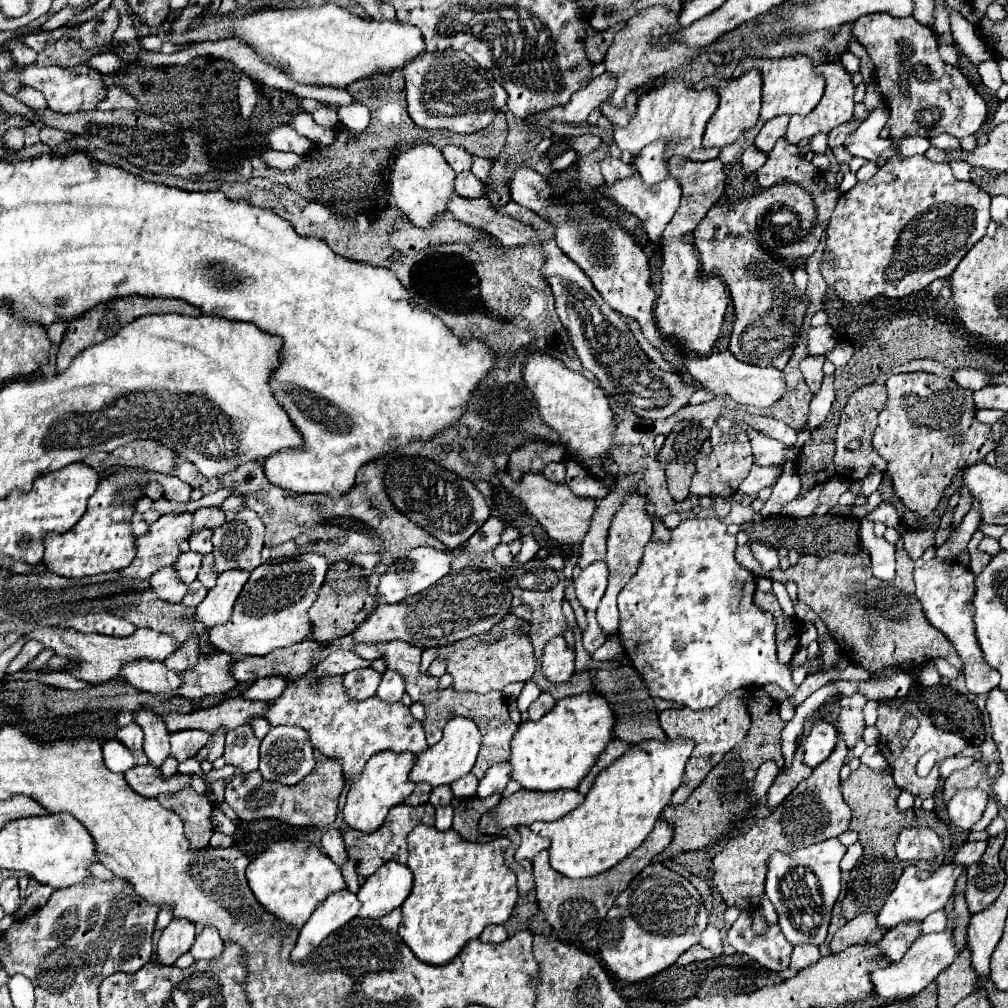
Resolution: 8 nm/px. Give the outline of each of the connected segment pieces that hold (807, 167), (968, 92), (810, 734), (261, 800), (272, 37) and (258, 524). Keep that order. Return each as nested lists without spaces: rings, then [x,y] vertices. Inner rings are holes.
[[[777,140],[777,144],[775,144],[775,148],[769,152],[769,158],[767,158],[767,162],[757,170],[757,184],[761,186],[761,188],[769,188],[769,186],[773,186],[773,184],[777,184],[777,182],[793,182],[793,184],[799,184],[799,186],[803,186],[811,196],[813,196],[813,200],[815,200],[815,206],[817,206],[817,222],[829,222],[829,216],[831,216],[831,212],[833,212],[833,208],[835,208],[835,204],[837,204],[837,200],[839,200],[839,190],[829,190],[827,188],[827,182],[825,182],[825,178],[823,178],[823,172],[821,170],[817,170],[805,156],[801,156],[801,146],[793,146],[793,144],[789,144],[787,140]]]
[[[869,14],[853,24],[853,36],[867,48],[873,64],[879,90],[891,112],[885,128],[893,140],[925,136],[933,138],[937,134],[951,134],[965,138],[967,130],[979,130],[987,120],[987,102],[975,92],[959,68],[947,66],[939,58],[937,36],[931,28],[919,24],[915,18],[893,18],[889,14]],[[949,74],[953,78],[953,88],[941,92],[937,80]]]
[[[813,718],[809,722],[809,730],[803,728],[795,740],[797,748],[803,750],[803,764],[811,768],[821,764],[831,754],[835,742],[837,742],[835,726],[827,720],[817,720],[817,718]]]
[[[325,758],[317,762],[313,772],[295,786],[269,782],[261,778],[259,772],[249,772],[245,776],[235,774],[225,788],[225,802],[235,810],[235,814],[241,820],[247,820],[247,822],[261,820],[261,818],[275,818],[293,826],[319,826],[321,828],[335,820],[337,800],[341,796],[343,786],[345,786],[345,776],[343,776],[341,760]]]
[[[333,2],[311,8],[261,8],[247,16],[223,16],[223,20],[231,22],[229,38],[245,42],[263,62],[269,62],[283,74],[291,76],[297,84],[313,84],[313,86],[331,86],[331,88],[347,88],[357,80],[367,80],[373,76],[389,76],[395,70],[403,70],[409,62],[413,62],[419,54],[425,52],[425,40],[421,30],[411,24],[403,24],[399,20],[373,20],[359,18],[351,14],[347,8],[341,8]]]
[[[241,510],[231,522],[213,530],[213,556],[217,574],[225,570],[253,572],[261,560],[265,526],[253,510]]]

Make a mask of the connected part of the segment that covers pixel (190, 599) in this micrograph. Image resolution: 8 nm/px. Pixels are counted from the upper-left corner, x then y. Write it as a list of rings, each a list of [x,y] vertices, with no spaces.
[[[199,588],[199,590],[189,590],[187,594],[185,594],[185,598],[181,600],[181,604],[183,606],[197,606],[203,598],[205,598],[205,594],[207,594],[207,588]]]

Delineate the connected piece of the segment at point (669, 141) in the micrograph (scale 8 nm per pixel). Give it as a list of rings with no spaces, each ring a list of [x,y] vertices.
[[[681,80],[665,82],[663,86],[653,88],[639,98],[637,114],[631,118],[627,128],[615,128],[613,142],[617,144],[619,150],[627,150],[631,156],[639,156],[639,152],[653,140],[665,140],[667,158],[681,156],[693,162],[713,160],[719,156],[719,150],[717,148],[705,150],[701,146],[701,140],[703,140],[705,124],[709,122],[715,110],[717,110],[717,92],[713,92],[711,88],[697,92],[695,88],[683,84]]]

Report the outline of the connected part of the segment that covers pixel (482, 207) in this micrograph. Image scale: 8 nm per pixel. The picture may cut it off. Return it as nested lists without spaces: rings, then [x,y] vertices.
[[[453,194],[447,202],[447,210],[455,216],[455,220],[489,232],[505,246],[515,246],[515,244],[523,244],[523,242],[527,244],[531,240],[529,226],[525,226],[505,214],[499,214],[499,210],[491,208],[489,200],[463,198],[459,194]]]

